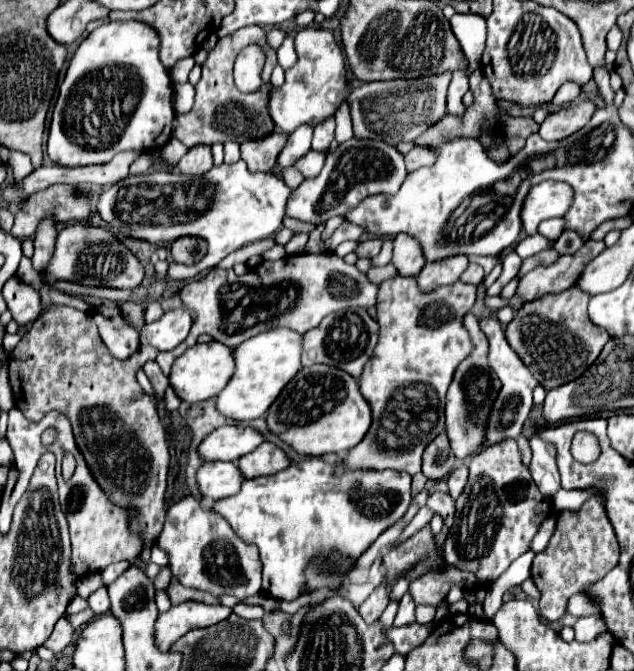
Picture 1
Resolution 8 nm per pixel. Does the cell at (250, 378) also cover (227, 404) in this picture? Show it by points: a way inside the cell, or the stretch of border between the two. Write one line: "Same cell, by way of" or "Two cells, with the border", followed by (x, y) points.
Same cell, by way of (234, 389)

